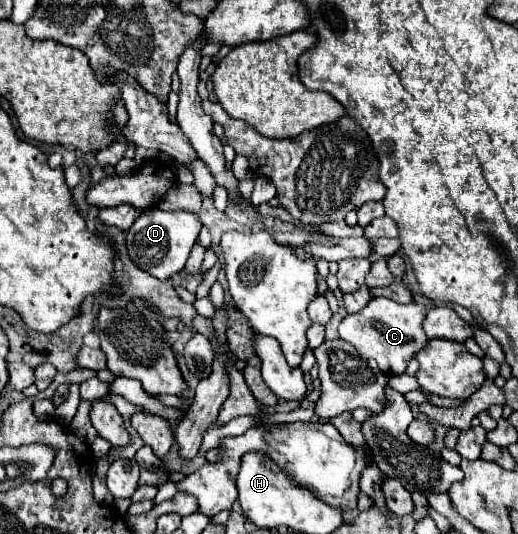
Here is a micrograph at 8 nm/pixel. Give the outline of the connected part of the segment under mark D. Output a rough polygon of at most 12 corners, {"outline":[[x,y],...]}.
{"outline":[[143,212],[127,230],[135,266],[159,280],[185,268],[201,220]]}

